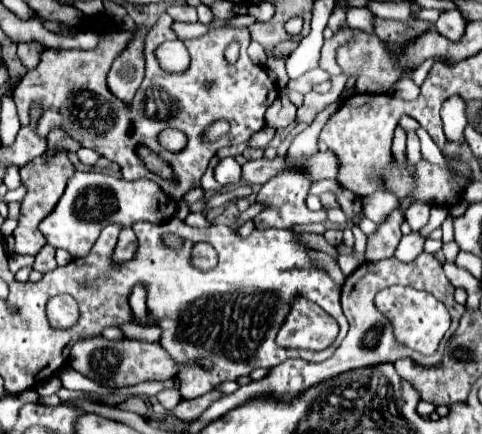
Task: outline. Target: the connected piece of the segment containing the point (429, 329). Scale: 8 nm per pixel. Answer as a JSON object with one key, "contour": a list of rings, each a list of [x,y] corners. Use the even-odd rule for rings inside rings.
{"contour":[[[387,287],[375,296],[375,305],[391,321],[394,336],[401,343],[405,343],[407,347],[411,347],[419,353],[431,355],[431,353],[435,353],[439,341],[443,339],[445,331],[449,329],[449,313],[447,313],[445,305],[441,301],[437,301],[433,295],[429,295],[425,291],[417,291],[417,289],[409,289],[409,293],[413,295],[413,299],[409,297],[409,301],[403,301],[395,293],[395,287]]]}

